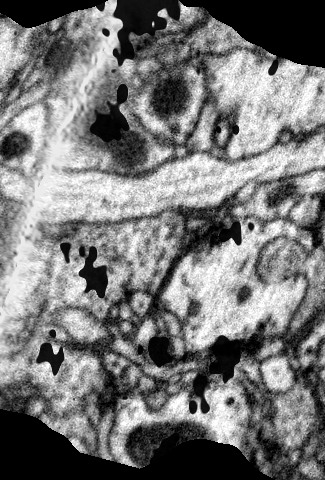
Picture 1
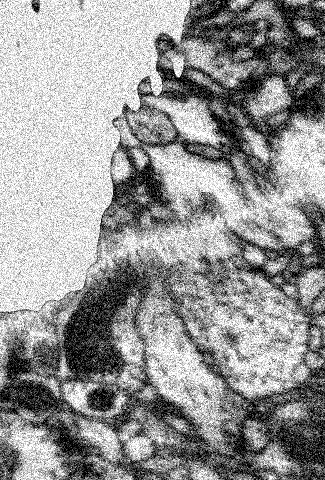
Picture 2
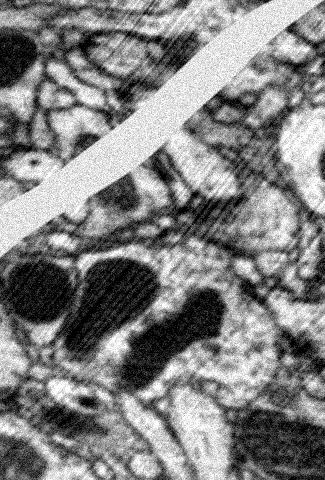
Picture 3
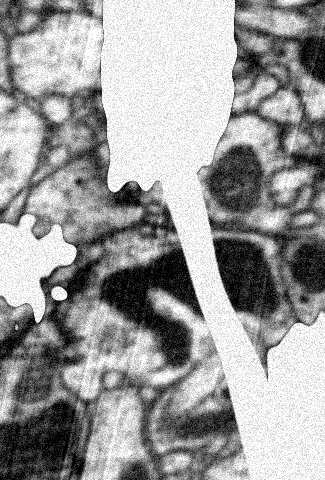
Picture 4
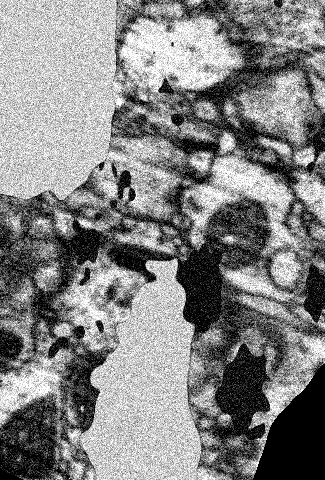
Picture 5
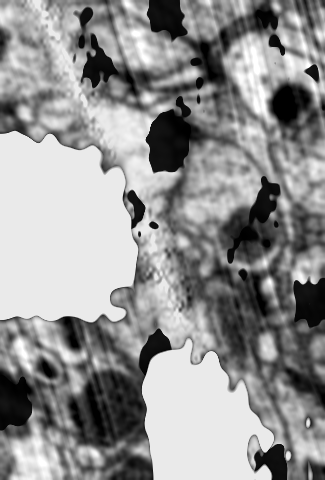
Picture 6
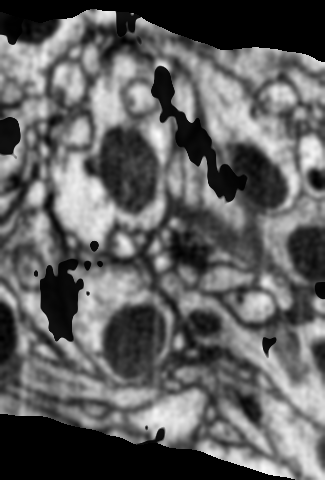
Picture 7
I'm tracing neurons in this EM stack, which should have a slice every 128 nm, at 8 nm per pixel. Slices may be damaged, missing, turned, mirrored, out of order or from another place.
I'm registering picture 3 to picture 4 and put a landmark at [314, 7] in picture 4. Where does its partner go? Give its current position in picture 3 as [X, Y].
[17, 0]

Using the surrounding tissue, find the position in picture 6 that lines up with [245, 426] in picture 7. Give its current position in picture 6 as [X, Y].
[309, 376]

